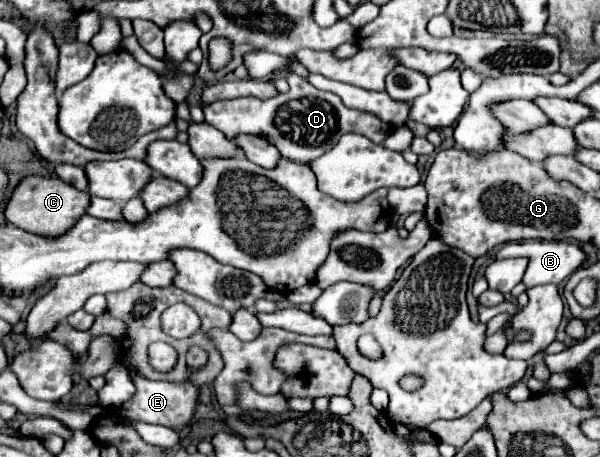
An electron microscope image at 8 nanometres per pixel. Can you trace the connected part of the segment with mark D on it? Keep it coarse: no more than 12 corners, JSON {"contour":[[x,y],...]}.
{"contour":[[295,73],[287,93],[203,107],[225,137],[269,139],[311,163],[345,133],[393,131]]}

